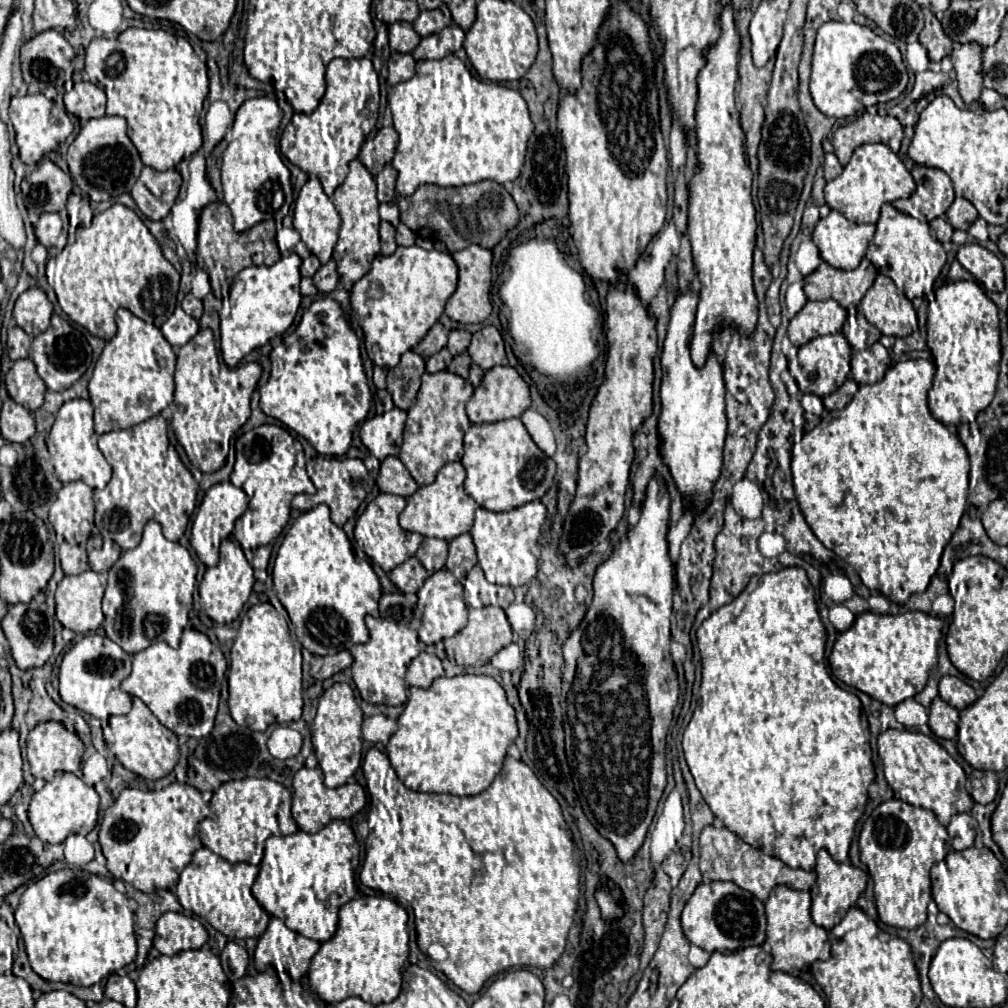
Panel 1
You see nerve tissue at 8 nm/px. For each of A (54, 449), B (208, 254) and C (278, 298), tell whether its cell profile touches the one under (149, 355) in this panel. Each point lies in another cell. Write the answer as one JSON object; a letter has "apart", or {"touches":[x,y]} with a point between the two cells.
{"A":{"touches":[92,421]},"B":"apart","C":"apart"}

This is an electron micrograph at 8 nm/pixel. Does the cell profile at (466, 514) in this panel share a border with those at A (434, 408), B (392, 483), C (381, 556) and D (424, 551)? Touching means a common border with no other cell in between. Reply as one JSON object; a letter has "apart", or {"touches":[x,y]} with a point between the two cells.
{"A":{"touches":[438,471]},"B":{"touches":[413,493]},"C":{"touches":[402,527]},"D":{"touches":[436,537]}}

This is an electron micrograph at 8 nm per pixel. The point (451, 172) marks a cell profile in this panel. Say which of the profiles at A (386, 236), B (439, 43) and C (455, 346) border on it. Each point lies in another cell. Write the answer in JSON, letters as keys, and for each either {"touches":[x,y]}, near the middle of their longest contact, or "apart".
{"A":"apart","B":{"touches":[436,59]},"C":"apart"}

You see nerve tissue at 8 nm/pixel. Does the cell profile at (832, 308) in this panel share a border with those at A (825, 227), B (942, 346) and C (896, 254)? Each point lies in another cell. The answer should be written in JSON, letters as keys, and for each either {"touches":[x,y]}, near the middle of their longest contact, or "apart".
{"A":"apart","B":"apart","C":"apart"}

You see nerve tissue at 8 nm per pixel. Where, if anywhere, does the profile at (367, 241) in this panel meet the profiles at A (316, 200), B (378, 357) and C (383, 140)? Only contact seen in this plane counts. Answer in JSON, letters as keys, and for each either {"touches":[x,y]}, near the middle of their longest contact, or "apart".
{"A":{"touches":[340,225]},"B":{"touches":[365,273]},"C":{"touches":[365,167]}}

